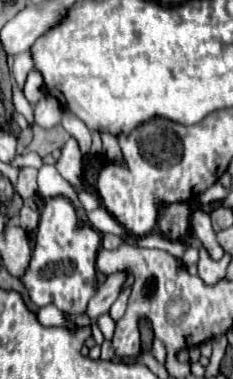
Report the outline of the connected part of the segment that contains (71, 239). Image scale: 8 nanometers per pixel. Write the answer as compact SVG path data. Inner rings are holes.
M67 197L47 199L39 215L31 261L21 277L29 299L37 305L53 303L67 315L85 315L91 297L97 291L97 253L101 249L101 233L89 223L81 223L73 203Z

